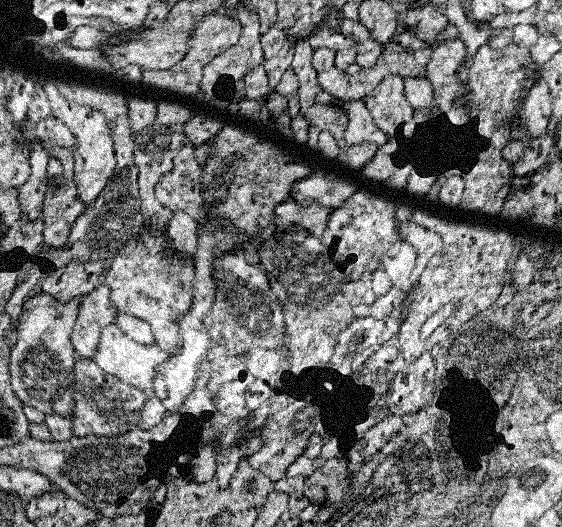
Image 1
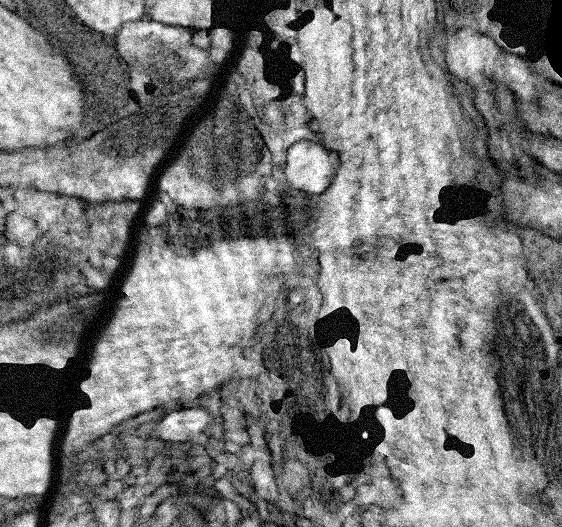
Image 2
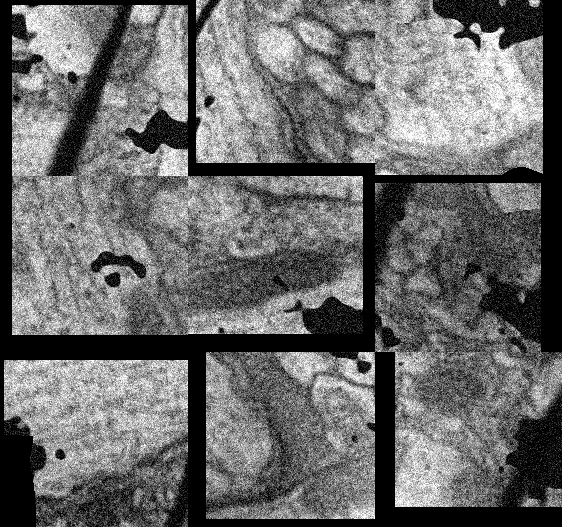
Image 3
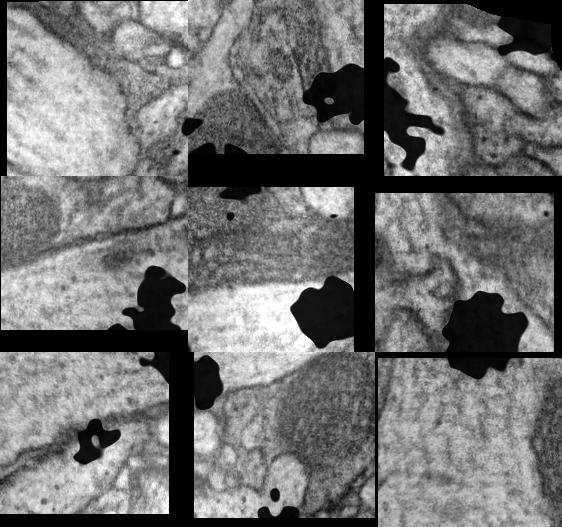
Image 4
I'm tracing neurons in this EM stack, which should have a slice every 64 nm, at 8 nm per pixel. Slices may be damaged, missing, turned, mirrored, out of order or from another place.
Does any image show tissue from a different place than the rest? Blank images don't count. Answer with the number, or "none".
1

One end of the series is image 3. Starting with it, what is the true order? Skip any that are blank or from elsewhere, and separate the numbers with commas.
3, 2, 4

